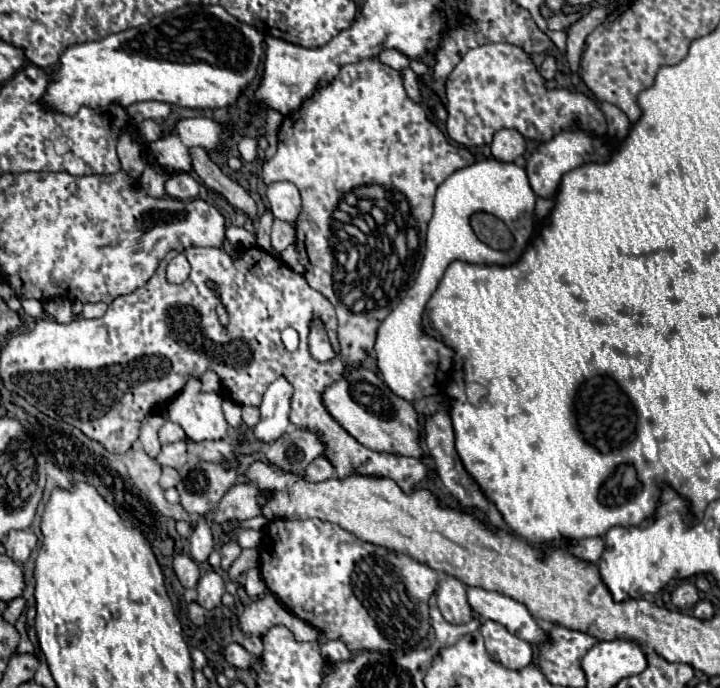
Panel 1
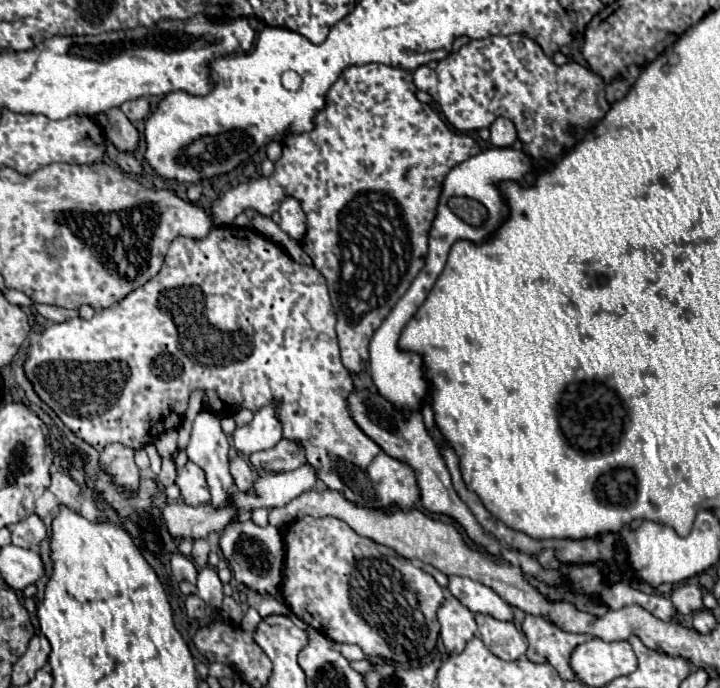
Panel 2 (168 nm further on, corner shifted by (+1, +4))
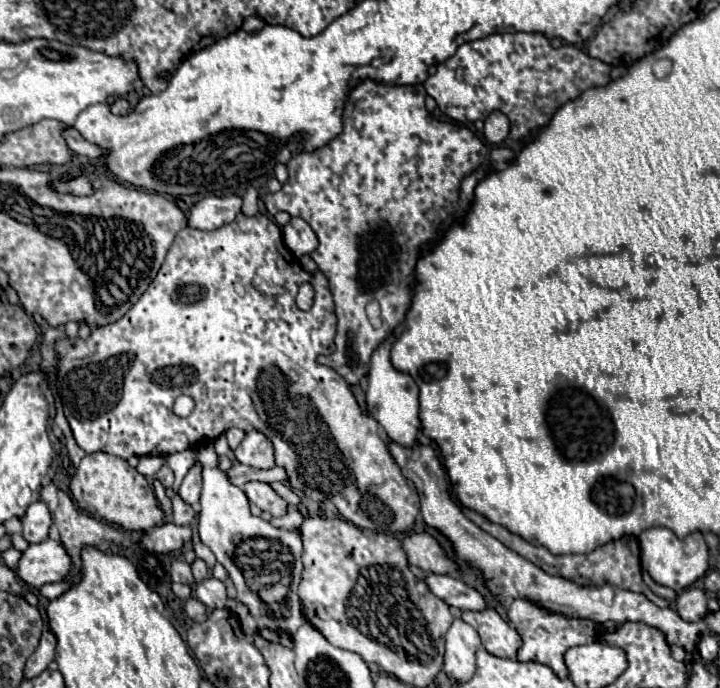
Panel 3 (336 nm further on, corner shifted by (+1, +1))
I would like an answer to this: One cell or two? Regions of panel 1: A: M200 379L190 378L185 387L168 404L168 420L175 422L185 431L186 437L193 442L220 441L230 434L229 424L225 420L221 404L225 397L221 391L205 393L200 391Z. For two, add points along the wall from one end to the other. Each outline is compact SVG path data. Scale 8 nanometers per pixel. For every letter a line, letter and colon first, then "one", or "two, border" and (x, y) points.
A: one

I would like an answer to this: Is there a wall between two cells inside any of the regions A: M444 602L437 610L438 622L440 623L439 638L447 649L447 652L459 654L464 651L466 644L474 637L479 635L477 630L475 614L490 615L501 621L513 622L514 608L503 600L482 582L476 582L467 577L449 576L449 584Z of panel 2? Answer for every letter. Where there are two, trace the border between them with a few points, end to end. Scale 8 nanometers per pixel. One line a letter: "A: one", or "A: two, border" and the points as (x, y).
A: two, border (446, 592), (448, 591), (458, 599), (474, 615)

